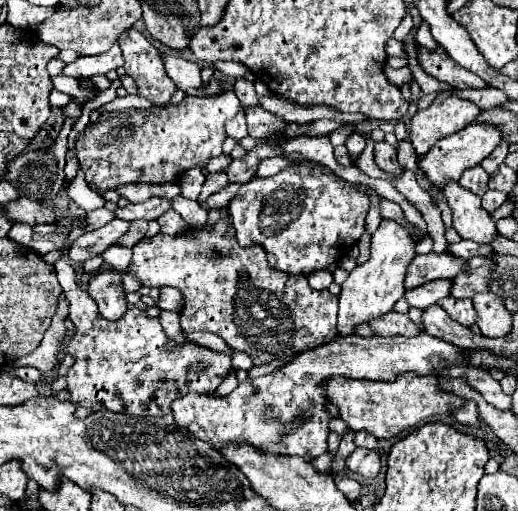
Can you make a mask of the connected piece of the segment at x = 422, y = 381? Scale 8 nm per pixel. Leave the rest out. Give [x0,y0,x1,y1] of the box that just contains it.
[325,372,465,438]

